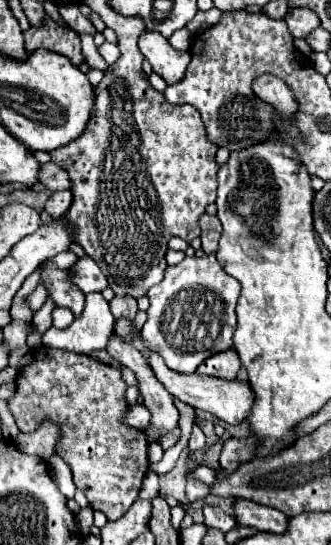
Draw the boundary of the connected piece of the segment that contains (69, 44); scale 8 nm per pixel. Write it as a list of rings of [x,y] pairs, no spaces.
[[[49,16],[45,18],[45,22],[41,26],[31,26],[29,30],[25,30],[23,36],[25,36],[27,52],[35,52],[41,48],[49,50],[49,52],[57,52],[57,54],[63,54],[65,58],[69,58],[71,64],[75,64],[75,66],[79,66],[85,60],[81,54],[79,34],[69,30],[67,26],[57,24]]]

